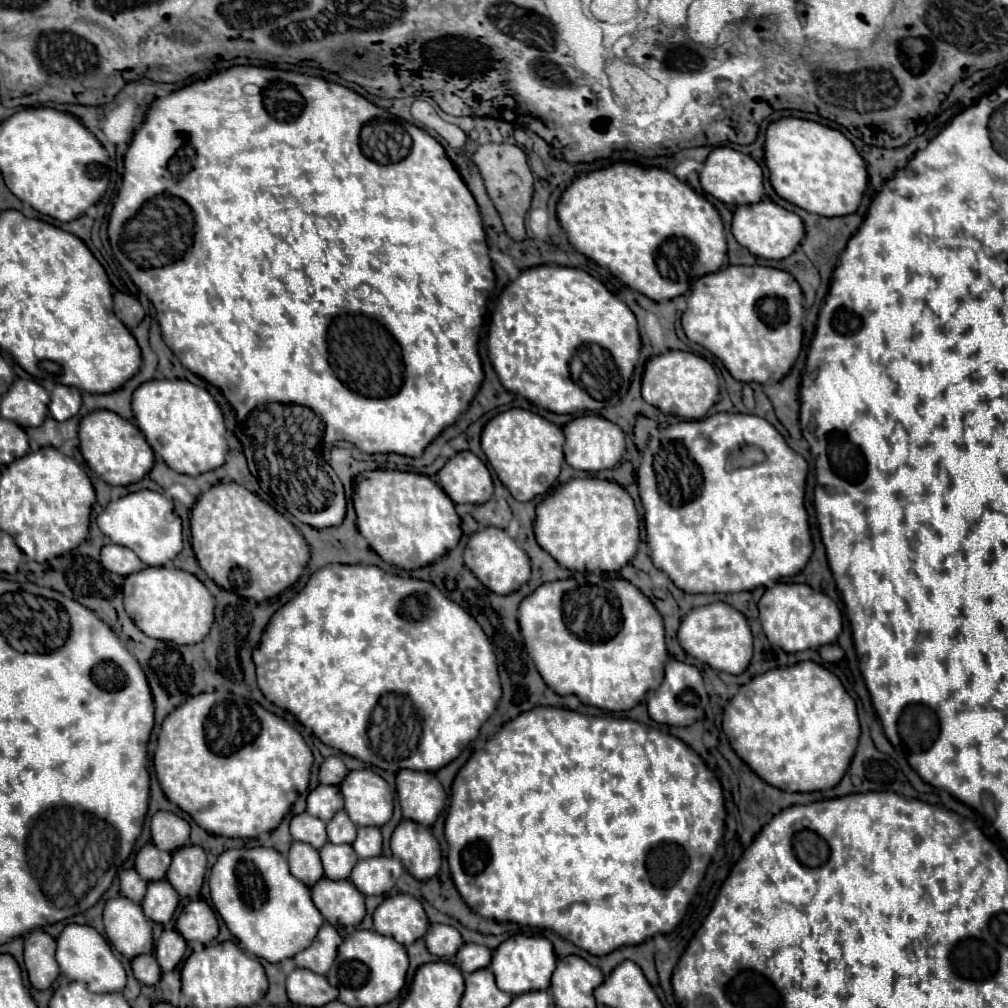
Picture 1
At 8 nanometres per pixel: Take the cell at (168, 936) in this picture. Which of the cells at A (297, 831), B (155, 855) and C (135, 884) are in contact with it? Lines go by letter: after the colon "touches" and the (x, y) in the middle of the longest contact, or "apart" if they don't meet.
A: apart
B: apart
C: apart

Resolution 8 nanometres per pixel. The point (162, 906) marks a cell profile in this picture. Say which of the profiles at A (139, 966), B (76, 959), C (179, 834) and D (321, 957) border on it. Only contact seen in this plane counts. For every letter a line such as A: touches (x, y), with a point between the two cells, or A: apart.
A: apart
B: apart
C: apart
D: apart

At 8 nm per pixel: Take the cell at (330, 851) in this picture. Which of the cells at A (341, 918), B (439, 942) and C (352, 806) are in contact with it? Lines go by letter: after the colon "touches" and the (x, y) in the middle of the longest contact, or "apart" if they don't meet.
A: touches (335, 880)
B: apart
C: apart

